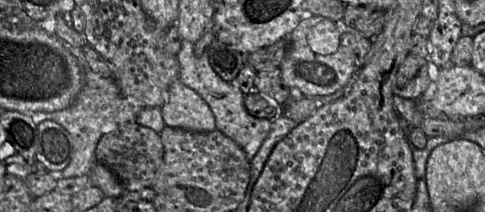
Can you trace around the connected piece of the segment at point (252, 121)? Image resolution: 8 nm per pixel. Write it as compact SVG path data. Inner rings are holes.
M183 40L181 49L176 55L179 65L179 80L186 87L200 95L215 117L216 130L238 144L251 161L268 136L272 122L254 118L248 113L244 106L245 96L236 87L236 80L235 84L225 82L214 72L209 63L208 51L204 52L200 57L195 56L193 51L194 44Z

